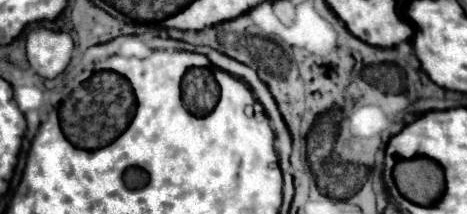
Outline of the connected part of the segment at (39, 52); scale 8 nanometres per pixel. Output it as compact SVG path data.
M36 29L26 37L26 55L32 69L46 79L58 77L70 63L74 41L68 33Z

